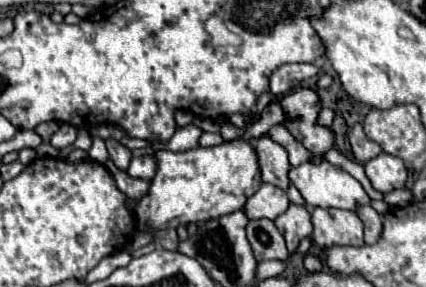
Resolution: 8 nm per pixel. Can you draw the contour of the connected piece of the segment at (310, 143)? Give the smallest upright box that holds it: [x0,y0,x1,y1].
[279,85,335,161]

